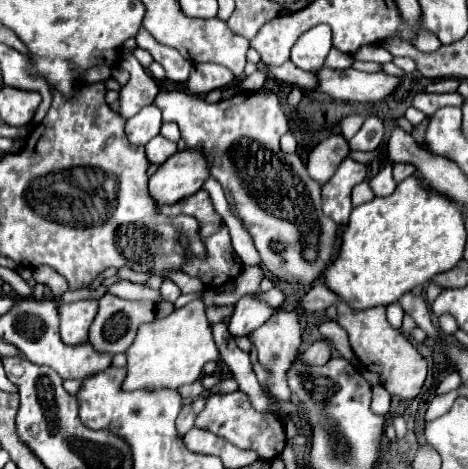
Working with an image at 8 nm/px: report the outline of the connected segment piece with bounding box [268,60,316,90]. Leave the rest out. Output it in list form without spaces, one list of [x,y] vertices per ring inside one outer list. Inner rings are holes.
[[[292,60],[284,62],[282,66],[270,66],[268,72],[278,82],[284,82],[284,84],[290,84],[290,86],[298,86],[298,88],[306,88],[306,90],[314,90],[316,88],[316,76],[310,74],[310,72],[304,72],[304,70],[296,68],[292,64]]]

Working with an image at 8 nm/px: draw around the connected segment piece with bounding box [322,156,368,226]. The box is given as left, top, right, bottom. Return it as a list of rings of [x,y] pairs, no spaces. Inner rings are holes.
[[[348,156],[338,166],[336,174],[322,186],[322,210],[338,226],[348,224],[348,216],[352,212],[350,192],[358,182],[366,180],[366,176],[368,176],[366,164],[356,162]]]

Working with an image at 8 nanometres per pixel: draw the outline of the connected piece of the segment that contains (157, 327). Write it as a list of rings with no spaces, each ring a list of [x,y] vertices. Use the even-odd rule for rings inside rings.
[[[192,300],[190,304],[176,308],[170,316],[138,328],[132,346],[126,350],[126,378],[122,382],[122,390],[156,390],[192,384],[206,362],[218,360],[220,354],[216,352],[210,322],[204,314],[204,302]]]

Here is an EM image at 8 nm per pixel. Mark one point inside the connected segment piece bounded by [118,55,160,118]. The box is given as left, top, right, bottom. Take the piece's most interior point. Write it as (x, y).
(141, 90)

